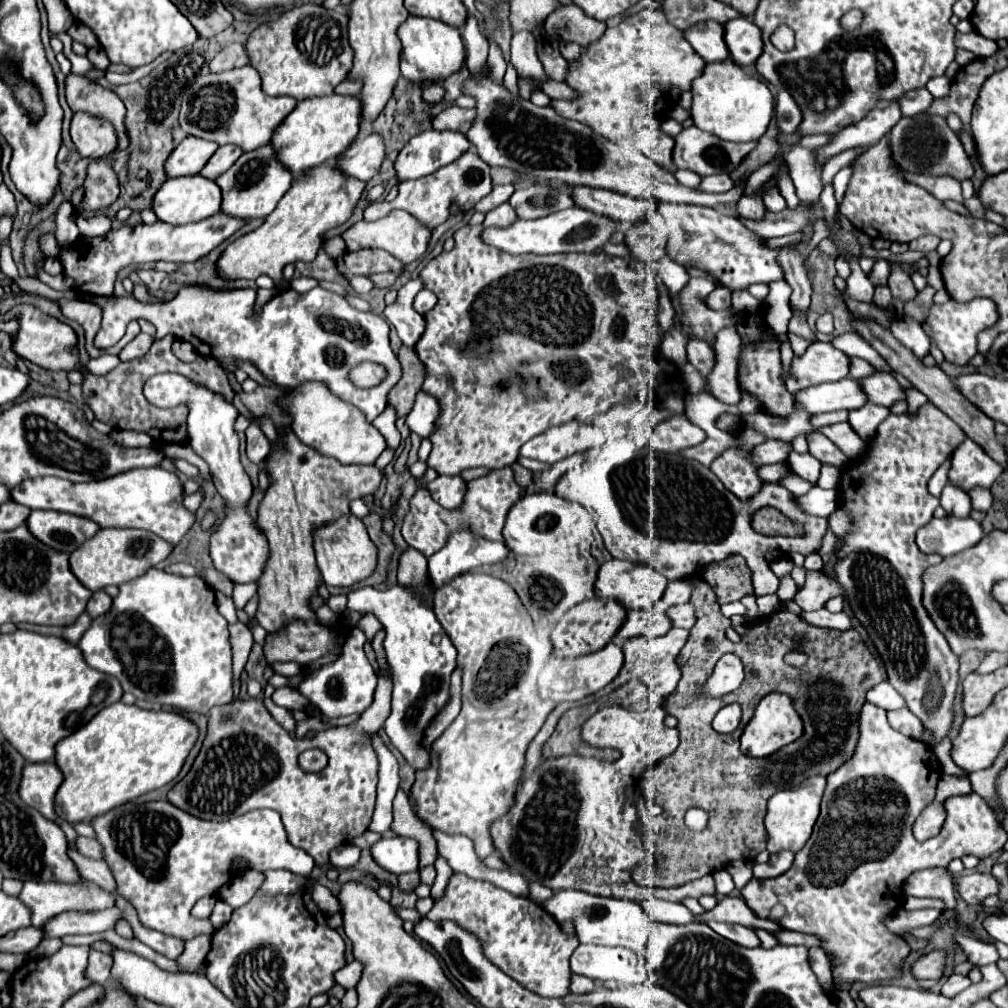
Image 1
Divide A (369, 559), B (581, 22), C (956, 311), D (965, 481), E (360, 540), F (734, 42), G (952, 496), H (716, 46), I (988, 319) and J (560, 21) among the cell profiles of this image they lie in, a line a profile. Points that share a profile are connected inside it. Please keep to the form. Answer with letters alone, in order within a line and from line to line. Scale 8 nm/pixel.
A E
B J
C I
D
F
G
H

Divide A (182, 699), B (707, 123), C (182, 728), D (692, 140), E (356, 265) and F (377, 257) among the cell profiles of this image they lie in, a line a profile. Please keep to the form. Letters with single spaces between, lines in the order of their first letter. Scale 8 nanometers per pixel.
A
B
C
D
E F

